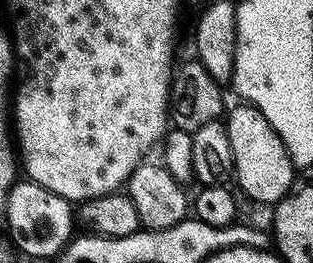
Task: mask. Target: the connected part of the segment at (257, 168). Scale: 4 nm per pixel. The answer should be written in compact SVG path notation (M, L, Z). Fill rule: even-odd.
M245 101L239 104L239 107L234 107L231 111L229 108L224 119L228 129L228 141L232 141L234 179L242 186L242 191L248 198L273 205L290 192L290 186L296 178L294 162L290 159L284 141L280 141L276 129L272 129L268 117L264 117L260 109L251 107Z

